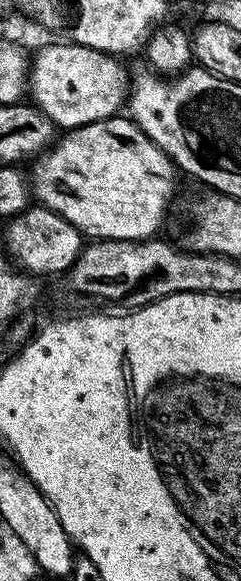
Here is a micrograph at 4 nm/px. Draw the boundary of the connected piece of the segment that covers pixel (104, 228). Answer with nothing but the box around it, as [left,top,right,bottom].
[31,116,179,242]

